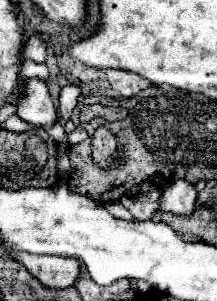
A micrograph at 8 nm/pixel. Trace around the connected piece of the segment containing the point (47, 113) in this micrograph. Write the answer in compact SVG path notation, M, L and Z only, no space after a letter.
M26 79L22 97L16 103L16 115L30 125L52 125L58 115L50 99L48 87L42 79Z

